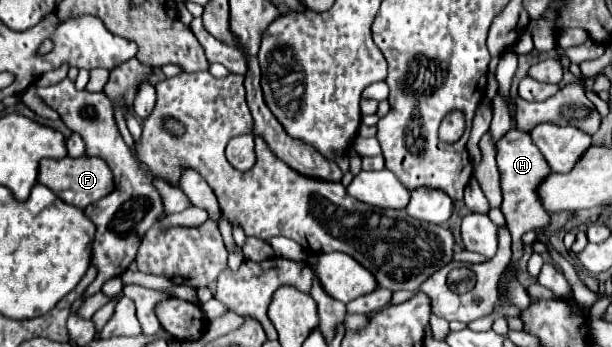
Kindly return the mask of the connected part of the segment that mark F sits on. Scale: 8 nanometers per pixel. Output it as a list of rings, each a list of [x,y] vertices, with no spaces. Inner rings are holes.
[[[65,157],[65,159],[41,159],[39,163],[39,183],[49,187],[59,199],[79,209],[107,197],[113,191],[113,175],[109,165],[101,157]]]

